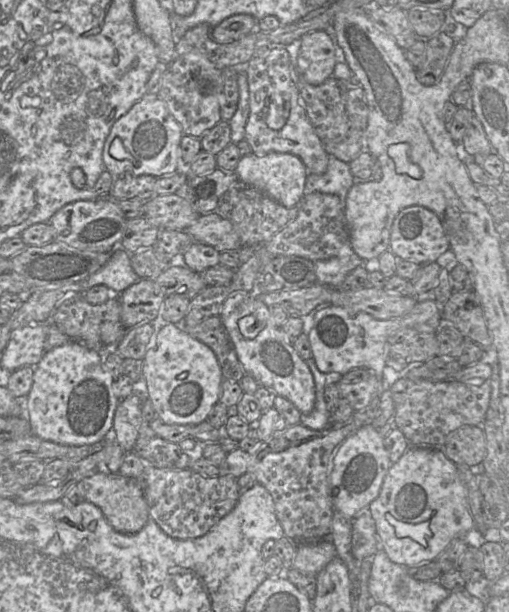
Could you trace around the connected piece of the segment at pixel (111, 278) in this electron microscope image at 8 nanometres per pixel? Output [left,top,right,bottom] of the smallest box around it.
[74,249,140,295]

